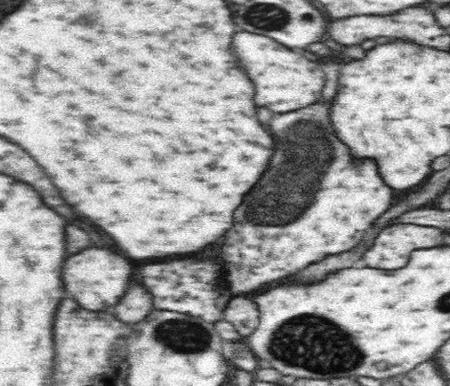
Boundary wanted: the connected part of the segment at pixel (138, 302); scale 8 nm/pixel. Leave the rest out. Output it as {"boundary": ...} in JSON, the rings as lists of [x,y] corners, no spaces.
{"boundary":[[[130,285],[121,303],[117,303],[115,315],[123,323],[139,323],[153,309],[153,295],[149,294],[149,290],[143,285]]]}

